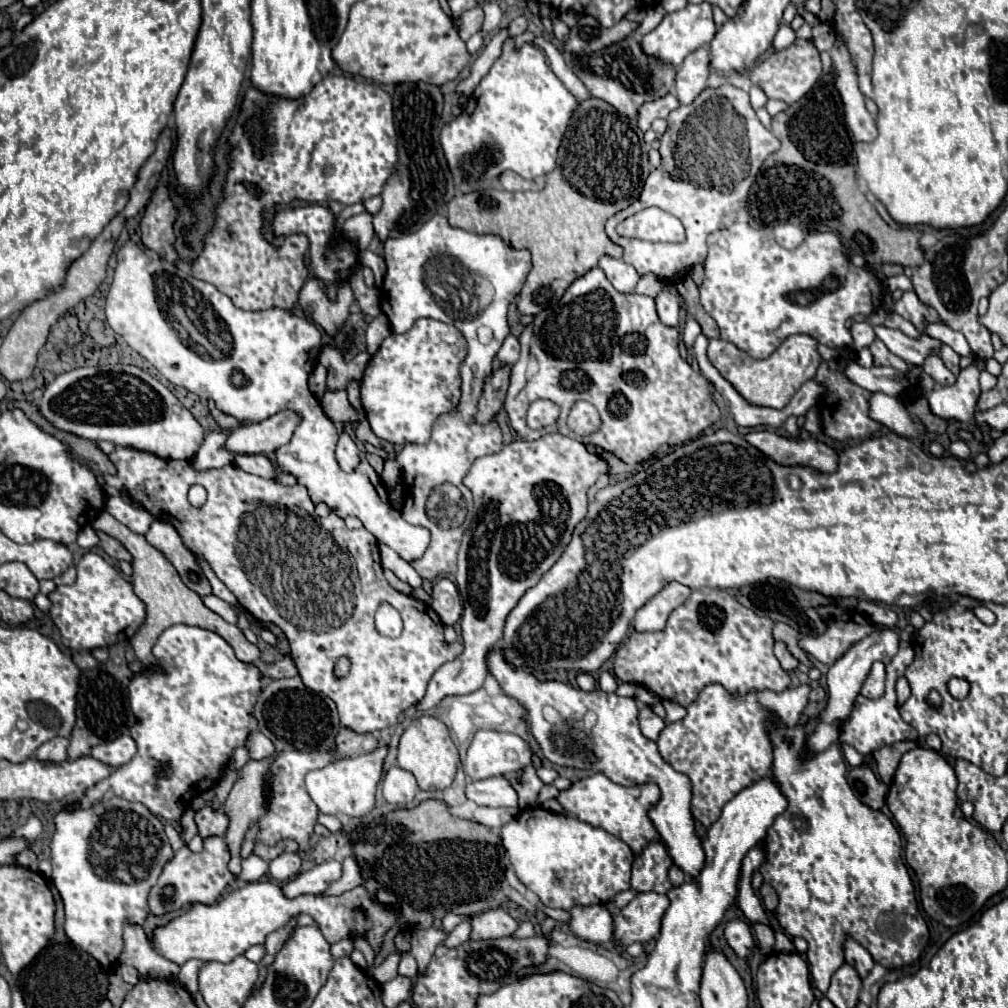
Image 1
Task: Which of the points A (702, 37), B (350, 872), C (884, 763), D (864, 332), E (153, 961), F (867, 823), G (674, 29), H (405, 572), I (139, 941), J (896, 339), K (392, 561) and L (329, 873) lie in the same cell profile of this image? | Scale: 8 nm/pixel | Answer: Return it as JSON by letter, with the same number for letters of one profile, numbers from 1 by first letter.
{"A":1,"B":2,"C":3,"D":4,"E":5,"F":6,"G":1,"H":7,"I":5,"J":8,"K":7,"L":9}

